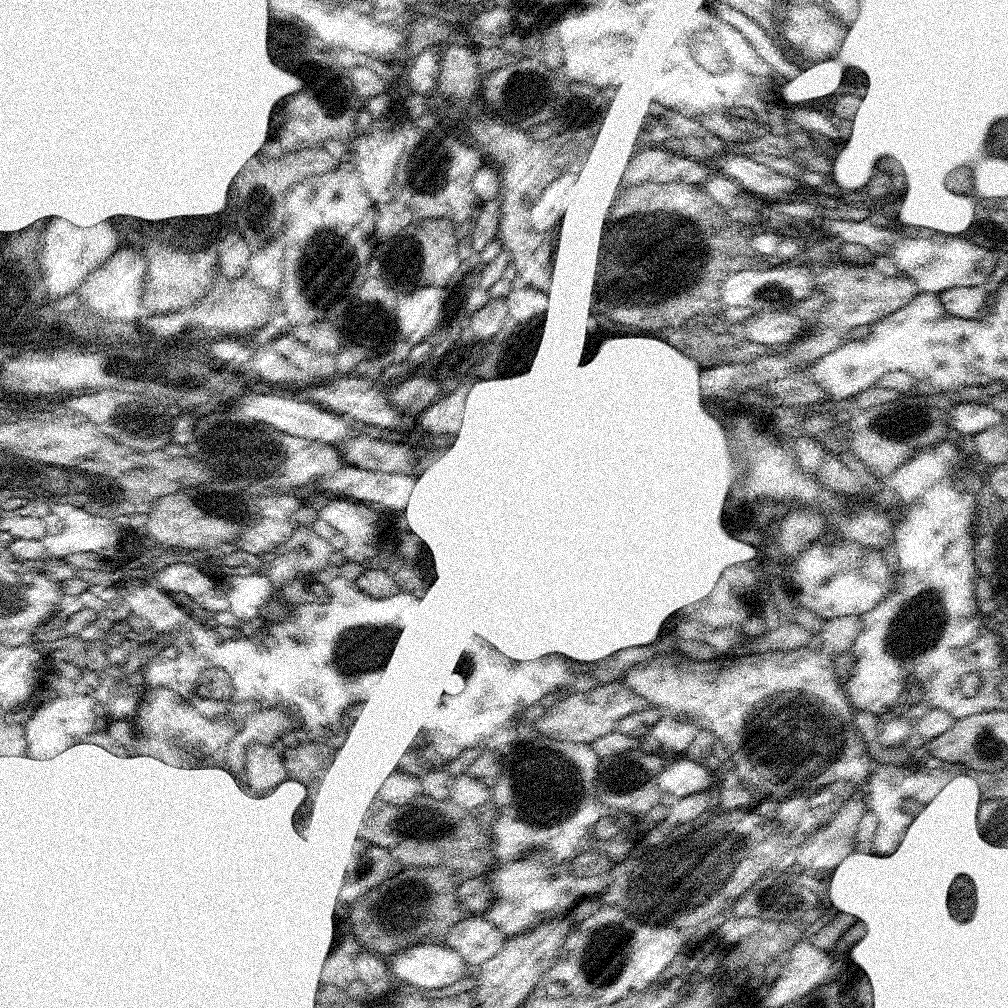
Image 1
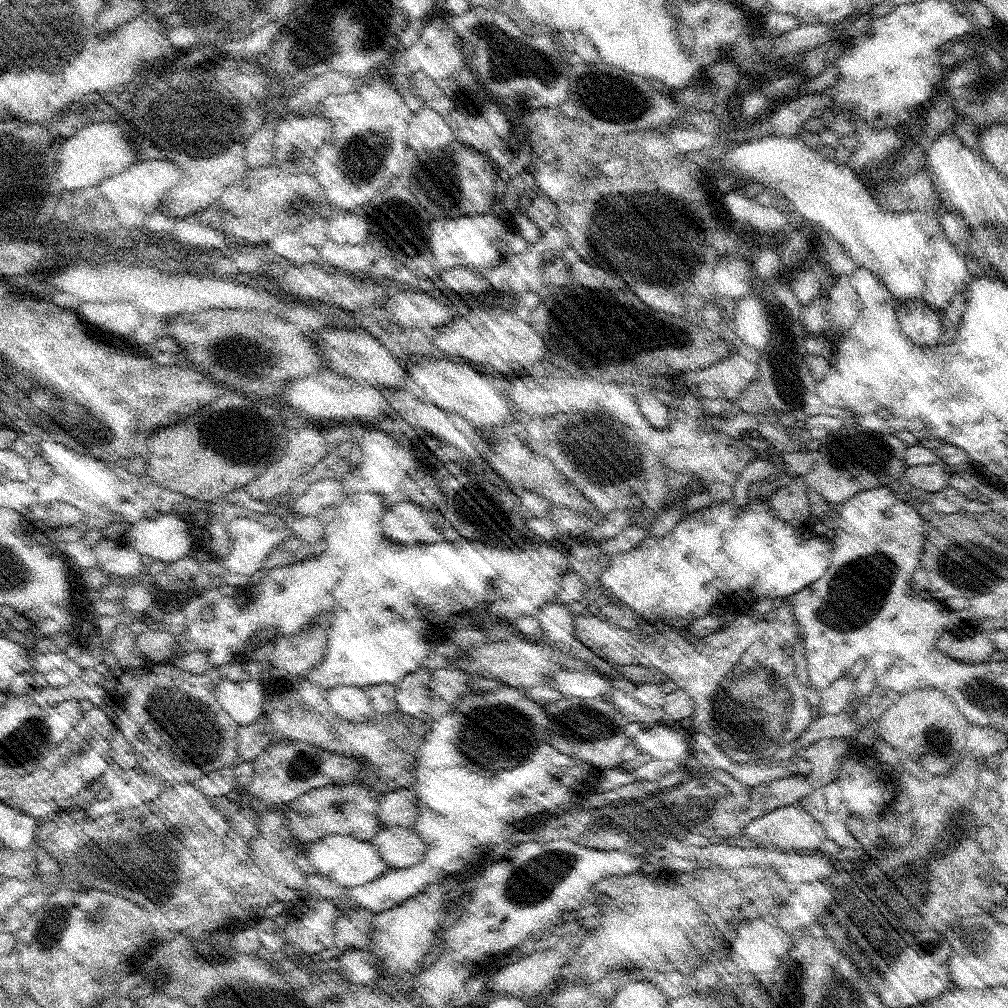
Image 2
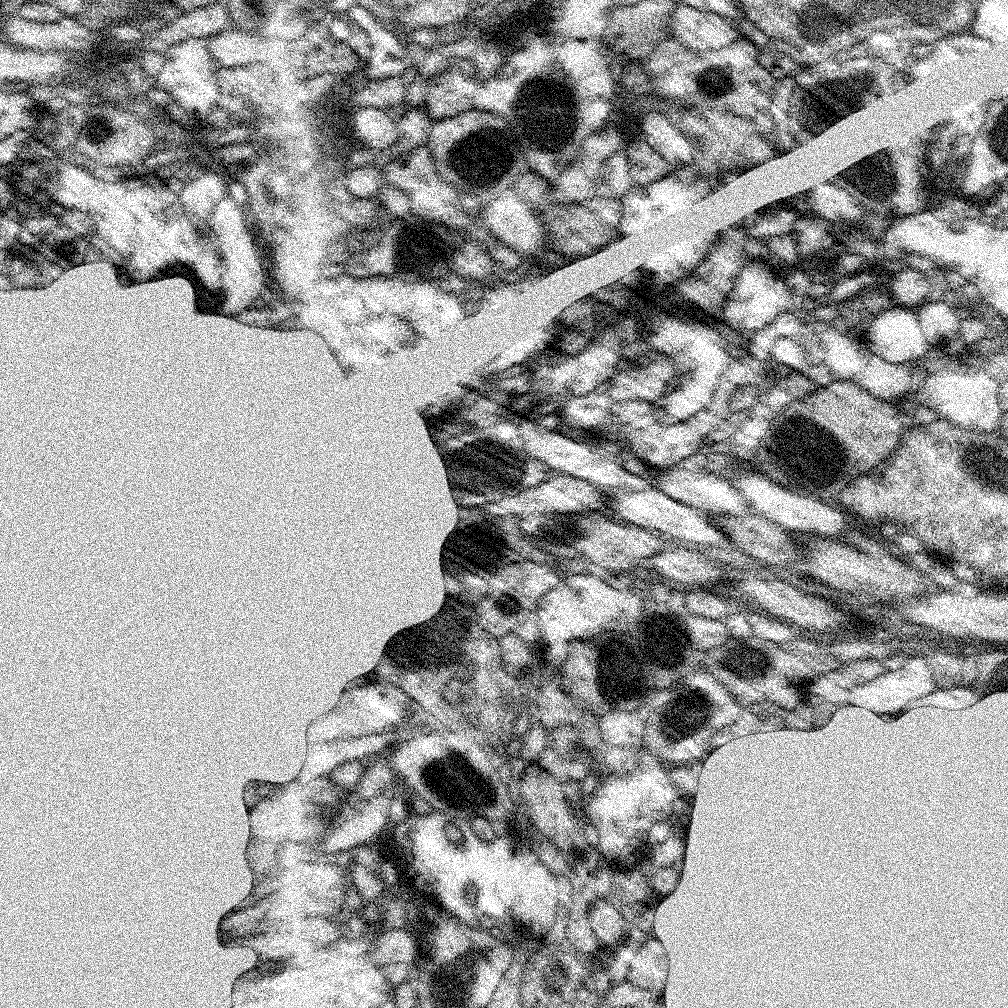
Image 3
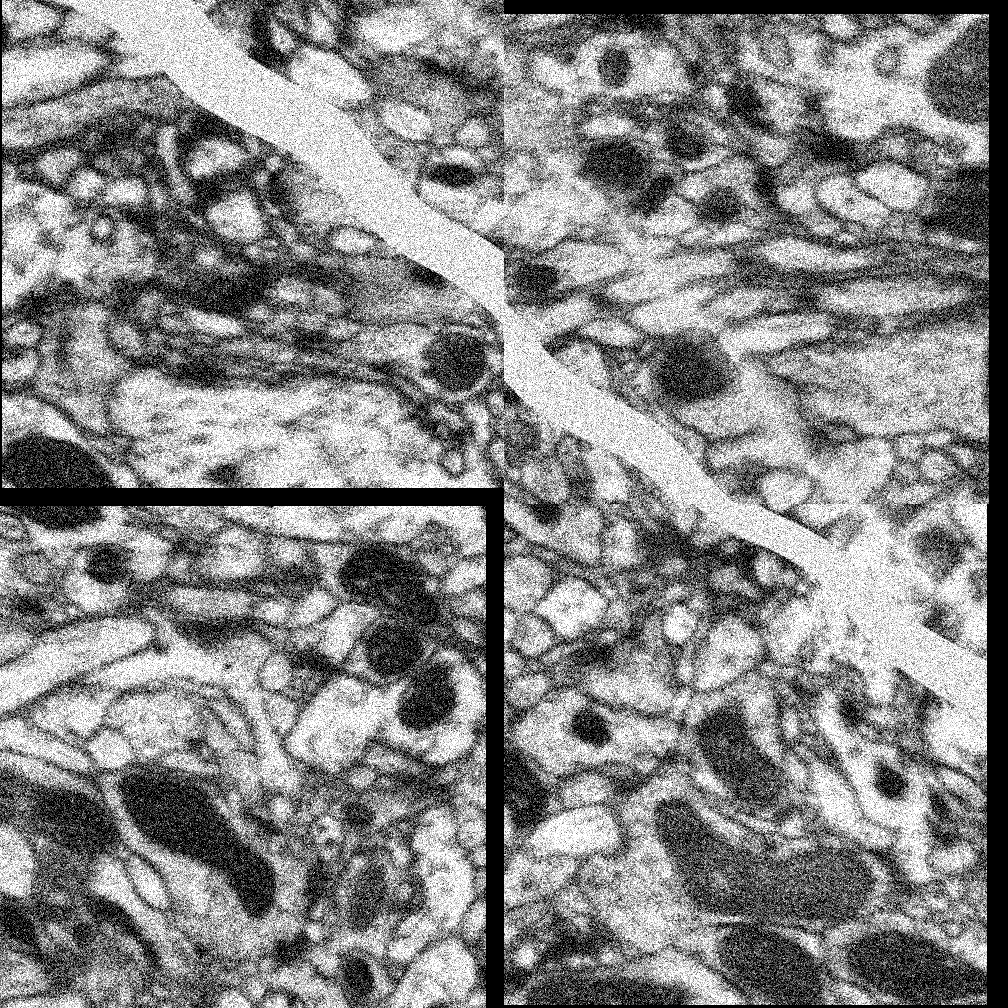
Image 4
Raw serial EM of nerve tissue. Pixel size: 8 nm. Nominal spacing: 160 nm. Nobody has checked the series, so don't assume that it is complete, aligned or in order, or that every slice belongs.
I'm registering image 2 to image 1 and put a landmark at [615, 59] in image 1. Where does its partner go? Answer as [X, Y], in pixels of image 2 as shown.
[643, 48]

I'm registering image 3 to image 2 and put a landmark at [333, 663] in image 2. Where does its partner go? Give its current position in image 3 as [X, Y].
[691, 196]

